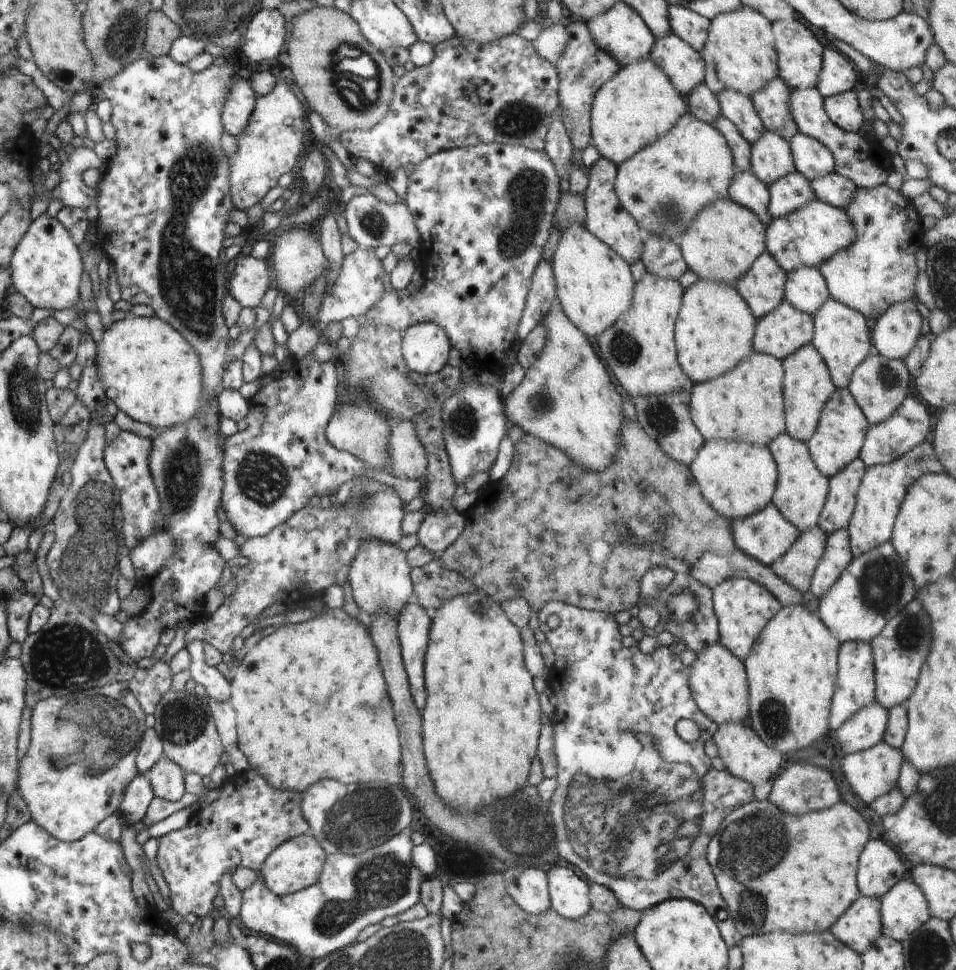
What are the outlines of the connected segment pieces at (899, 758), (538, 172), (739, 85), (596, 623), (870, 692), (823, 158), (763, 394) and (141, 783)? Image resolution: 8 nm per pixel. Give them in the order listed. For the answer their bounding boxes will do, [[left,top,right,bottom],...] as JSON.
[[841,740,904,804],[364,143,561,376],[700,6,779,98],[538,601,754,948],[829,642,875,732],[790,132,835,182],[690,351,785,447],[119,775,155,827]]

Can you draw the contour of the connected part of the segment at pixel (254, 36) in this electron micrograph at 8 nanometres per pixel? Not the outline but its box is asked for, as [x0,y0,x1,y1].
[241,8,286,62]

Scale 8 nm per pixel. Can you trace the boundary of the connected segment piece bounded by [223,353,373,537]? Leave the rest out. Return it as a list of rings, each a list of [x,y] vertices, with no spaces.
[[[312,353],[299,359],[296,356],[291,356],[288,362],[276,364],[271,373],[261,375],[259,389],[248,401],[251,410],[245,417],[247,428],[227,437],[225,441],[224,512],[237,532],[248,537],[266,536],[297,510],[304,509],[312,496],[331,498],[344,482],[364,476],[366,468],[369,472],[373,470],[348,451],[332,446],[326,437],[328,421],[340,406],[336,398],[336,388],[341,379],[340,361],[318,362]]]

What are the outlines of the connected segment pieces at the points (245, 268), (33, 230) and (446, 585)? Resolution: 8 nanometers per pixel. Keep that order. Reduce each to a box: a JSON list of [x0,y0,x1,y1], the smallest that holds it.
[[230,254,268,309],[10,212,85,311],[411,558,479,612]]

